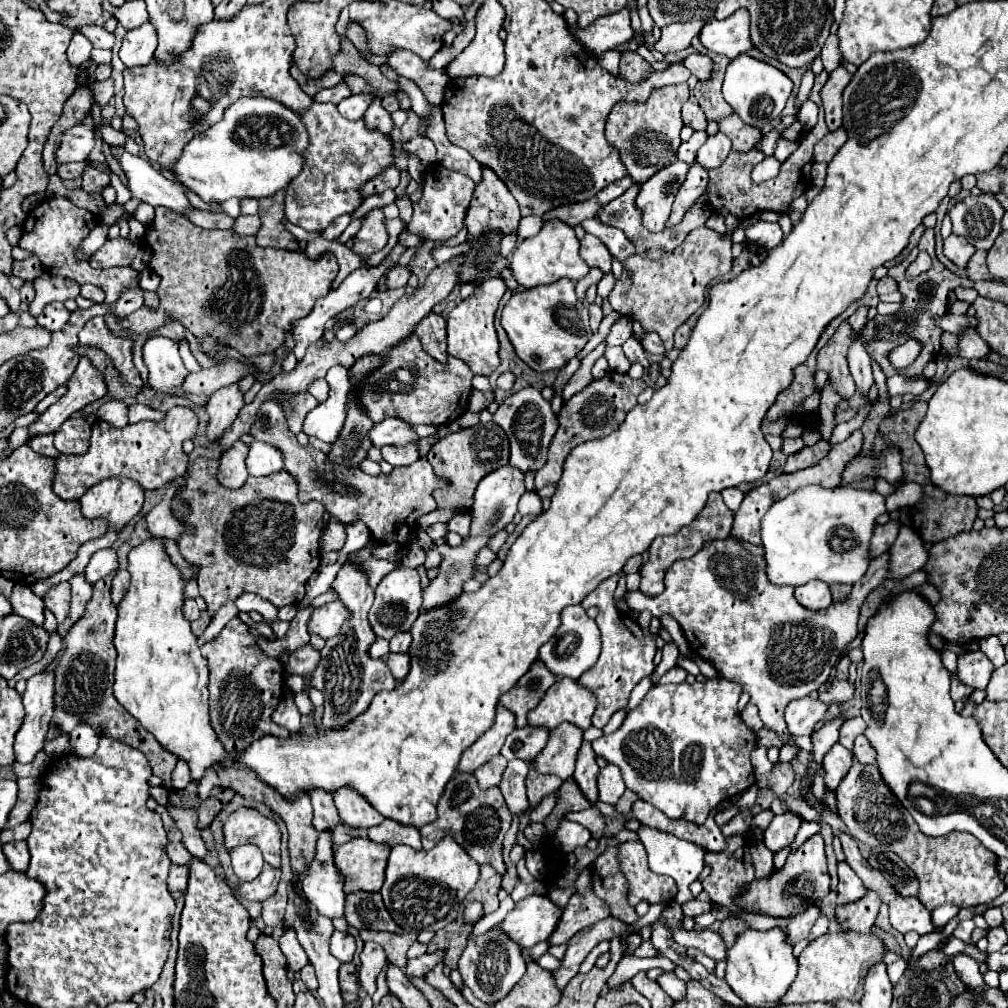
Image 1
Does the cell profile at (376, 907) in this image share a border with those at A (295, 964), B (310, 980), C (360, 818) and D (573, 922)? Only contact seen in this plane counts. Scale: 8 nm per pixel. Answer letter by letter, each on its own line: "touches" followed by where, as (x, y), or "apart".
A: apart
B: apart
C: apart
D: apart

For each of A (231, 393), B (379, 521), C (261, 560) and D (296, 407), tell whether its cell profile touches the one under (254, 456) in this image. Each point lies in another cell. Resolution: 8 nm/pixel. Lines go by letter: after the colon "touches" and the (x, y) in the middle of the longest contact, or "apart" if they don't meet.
A: apart
B: touches (277, 447)
C: touches (267, 474)
D: apart

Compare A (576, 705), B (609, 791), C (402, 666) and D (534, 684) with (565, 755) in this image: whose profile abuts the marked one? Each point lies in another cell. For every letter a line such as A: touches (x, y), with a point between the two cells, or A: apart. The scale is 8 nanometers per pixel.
A: touches (570, 722)
B: apart
C: apart
D: apart

